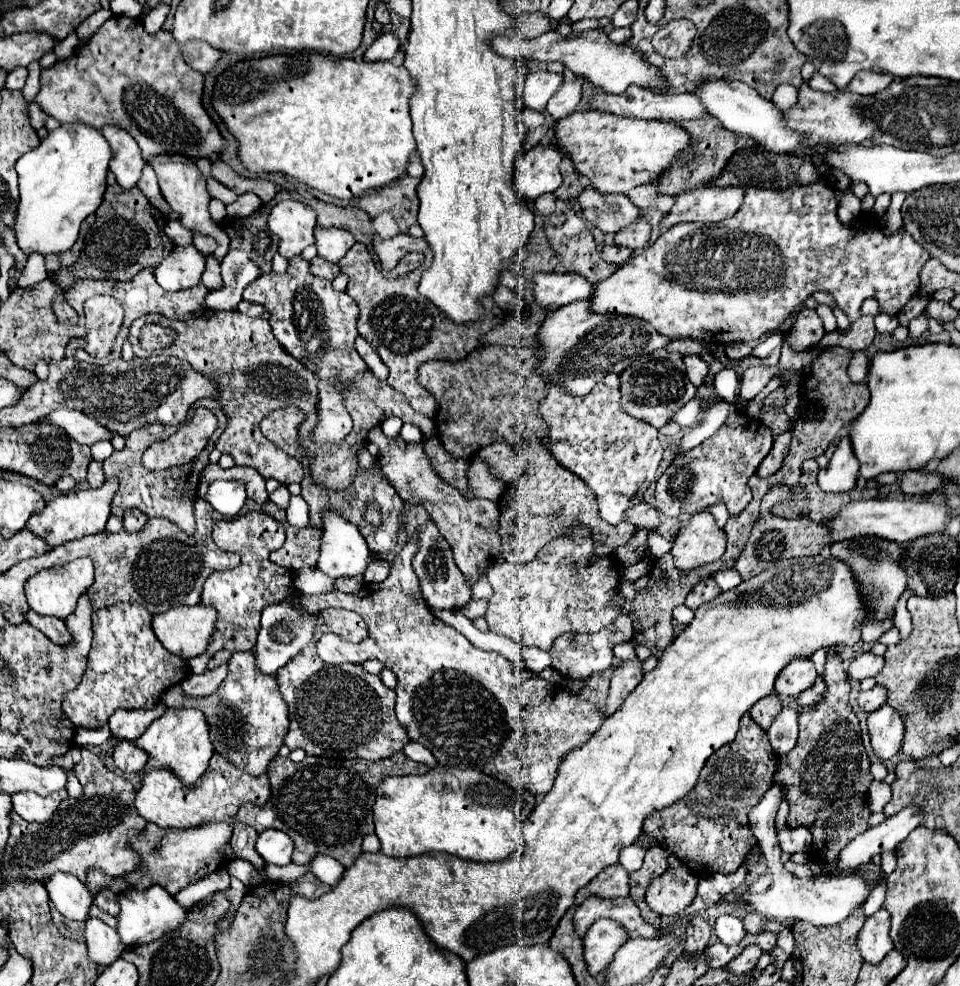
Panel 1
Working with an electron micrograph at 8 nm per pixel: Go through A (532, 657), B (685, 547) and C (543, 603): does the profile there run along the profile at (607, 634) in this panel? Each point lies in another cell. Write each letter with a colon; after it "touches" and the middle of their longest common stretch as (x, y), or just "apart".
A: touches (550, 658)
B: apart
C: touches (585, 632)

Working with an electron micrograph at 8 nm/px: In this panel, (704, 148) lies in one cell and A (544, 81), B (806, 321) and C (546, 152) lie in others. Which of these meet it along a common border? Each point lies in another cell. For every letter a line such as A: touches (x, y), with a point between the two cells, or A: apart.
A: apart
B: apart
C: apart

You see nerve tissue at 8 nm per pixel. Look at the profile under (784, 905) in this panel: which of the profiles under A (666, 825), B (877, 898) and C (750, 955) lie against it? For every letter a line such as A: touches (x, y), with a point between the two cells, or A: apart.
A: touches (748, 811)
B: touches (870, 891)
C: apart

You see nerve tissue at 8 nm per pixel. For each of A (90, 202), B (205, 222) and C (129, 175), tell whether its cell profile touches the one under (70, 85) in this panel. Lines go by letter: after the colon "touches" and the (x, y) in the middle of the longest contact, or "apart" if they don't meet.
A: touches (84, 122)
B: touches (172, 154)
C: touches (131, 137)

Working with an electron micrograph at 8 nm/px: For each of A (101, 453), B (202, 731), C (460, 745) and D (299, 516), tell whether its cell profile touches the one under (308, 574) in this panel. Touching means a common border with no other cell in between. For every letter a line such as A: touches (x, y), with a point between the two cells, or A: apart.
A: apart
B: apart
C: touches (316, 594)
D: apart

